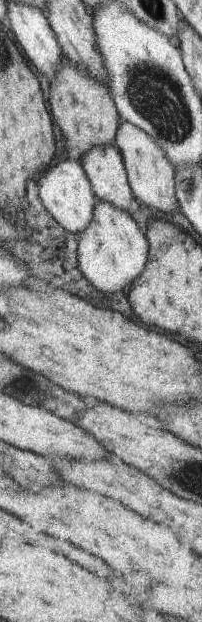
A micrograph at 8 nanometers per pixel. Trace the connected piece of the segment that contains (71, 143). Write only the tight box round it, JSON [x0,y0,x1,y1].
[49,59,122,158]

